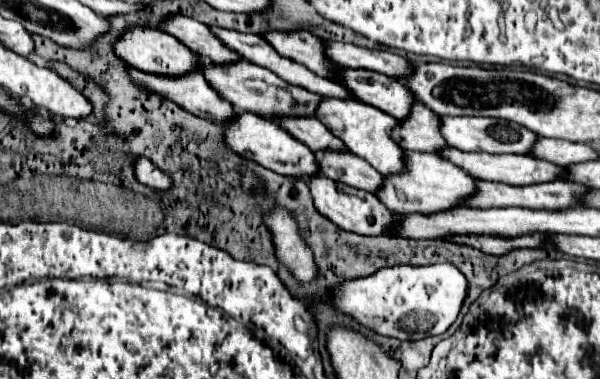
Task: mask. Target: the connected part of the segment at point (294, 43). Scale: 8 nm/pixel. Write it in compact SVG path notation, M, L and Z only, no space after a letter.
M268 30L264 34L264 40L270 46L274 46L274 50L284 58L292 58L294 62L308 66L314 74L320 74L324 78L332 78L332 72L340 68L338 64L328 62L328 58L322 56L322 40L306 30L294 30L294 32Z

